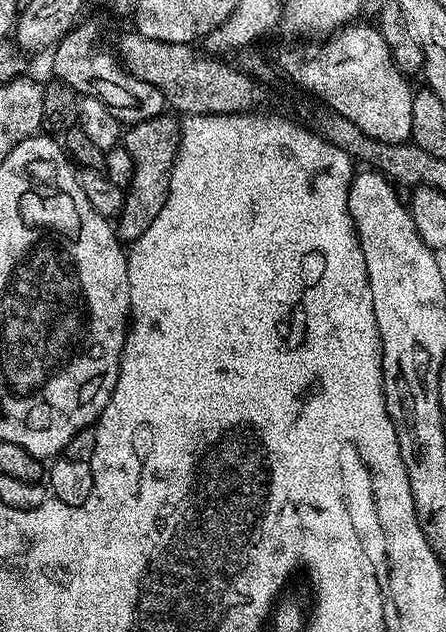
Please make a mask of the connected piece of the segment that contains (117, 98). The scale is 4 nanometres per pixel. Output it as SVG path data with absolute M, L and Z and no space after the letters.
M77 24L51 50L52 69L55 80L64 81L80 95L102 99L110 107L114 119L125 126L137 125L146 119L154 119L165 112L166 104L162 91L135 78L123 68L110 52L100 49L100 33L92 25Z

